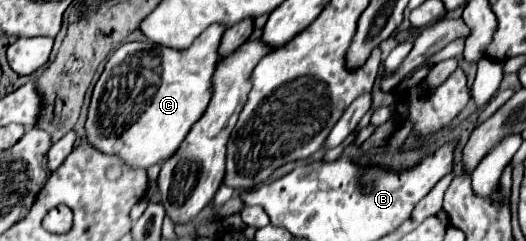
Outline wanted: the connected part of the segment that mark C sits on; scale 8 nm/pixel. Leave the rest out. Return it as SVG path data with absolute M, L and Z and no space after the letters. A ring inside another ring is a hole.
M212 24L186 50L164 48L150 40L122 44L110 56L104 72L100 74L94 86L88 108L88 120L86 120L86 140L102 154L116 154L124 162L128 162L128 166L136 166L136 168L150 168L170 158L178 150L180 142L186 138L192 124L202 116L202 112L208 106L210 78L218 62L216 50L222 34L224 34L224 26Z

